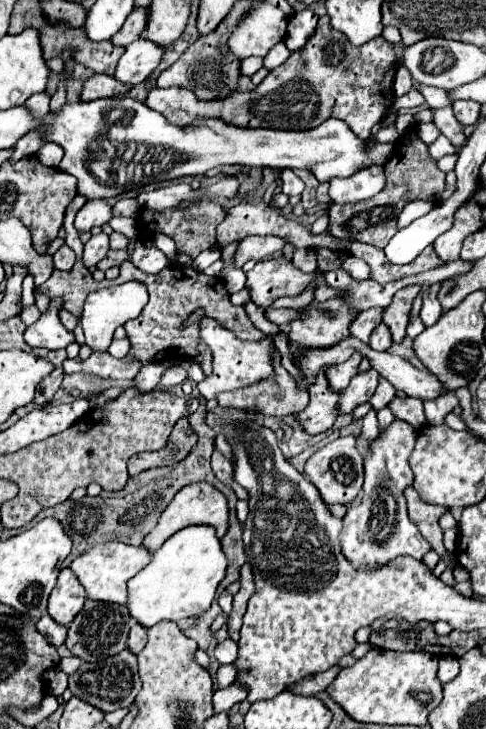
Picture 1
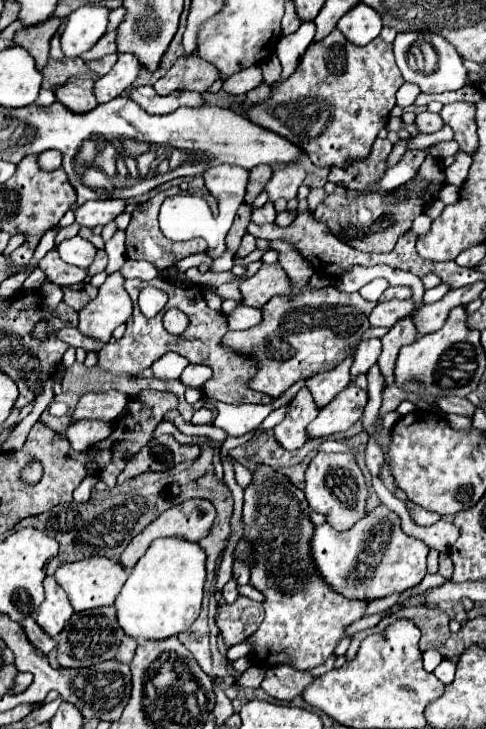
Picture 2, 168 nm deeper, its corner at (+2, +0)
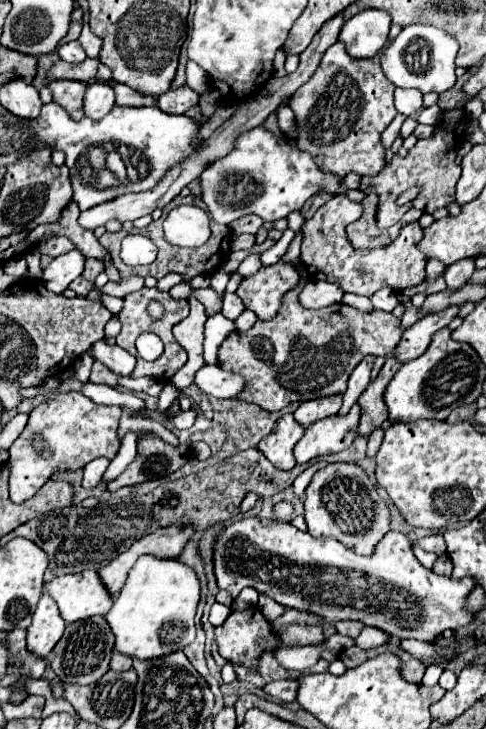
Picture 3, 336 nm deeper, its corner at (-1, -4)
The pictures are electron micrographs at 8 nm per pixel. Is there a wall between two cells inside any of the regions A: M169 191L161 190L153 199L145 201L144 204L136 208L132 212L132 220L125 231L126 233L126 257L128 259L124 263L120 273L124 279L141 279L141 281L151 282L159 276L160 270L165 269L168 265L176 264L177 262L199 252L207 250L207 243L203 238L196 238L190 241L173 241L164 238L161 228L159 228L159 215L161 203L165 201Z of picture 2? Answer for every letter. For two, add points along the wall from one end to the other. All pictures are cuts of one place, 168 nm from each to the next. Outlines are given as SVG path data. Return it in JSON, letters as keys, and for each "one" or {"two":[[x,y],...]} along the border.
{"A":{"two":[[128,258],[148,260],[160,269]]}}

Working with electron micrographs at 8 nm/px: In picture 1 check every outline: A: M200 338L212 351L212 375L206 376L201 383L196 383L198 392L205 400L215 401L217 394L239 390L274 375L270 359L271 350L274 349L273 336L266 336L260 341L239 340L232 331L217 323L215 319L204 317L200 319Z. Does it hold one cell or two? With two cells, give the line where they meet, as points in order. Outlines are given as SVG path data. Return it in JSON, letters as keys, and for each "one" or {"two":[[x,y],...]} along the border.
{"A":"one"}

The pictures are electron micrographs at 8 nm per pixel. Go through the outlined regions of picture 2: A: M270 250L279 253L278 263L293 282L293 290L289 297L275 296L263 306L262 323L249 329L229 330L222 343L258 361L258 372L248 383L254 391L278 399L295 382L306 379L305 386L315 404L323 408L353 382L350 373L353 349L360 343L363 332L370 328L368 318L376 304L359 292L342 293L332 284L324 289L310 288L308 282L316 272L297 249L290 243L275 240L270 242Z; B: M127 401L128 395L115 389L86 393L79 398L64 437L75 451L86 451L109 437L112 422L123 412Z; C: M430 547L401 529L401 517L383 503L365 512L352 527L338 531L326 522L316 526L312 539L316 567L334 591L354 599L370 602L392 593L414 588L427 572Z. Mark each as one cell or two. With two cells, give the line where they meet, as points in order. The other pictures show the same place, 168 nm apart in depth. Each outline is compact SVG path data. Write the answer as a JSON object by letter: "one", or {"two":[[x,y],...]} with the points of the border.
{"A":{"two":[[352,352],[333,368],[313,374],[306,379]]},"B":{"two":[[72,422],[80,418],[111,422]]},"C":"one"}

